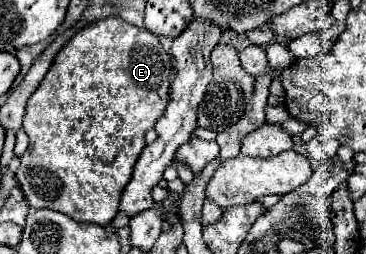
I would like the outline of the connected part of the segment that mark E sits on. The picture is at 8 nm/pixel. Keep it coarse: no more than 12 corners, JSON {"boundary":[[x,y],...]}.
{"boundary":[[108,16],[30,96],[30,208],[108,226],[172,58]]}

